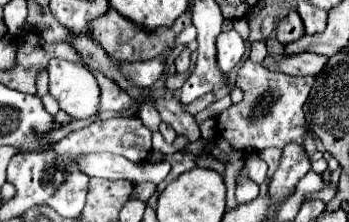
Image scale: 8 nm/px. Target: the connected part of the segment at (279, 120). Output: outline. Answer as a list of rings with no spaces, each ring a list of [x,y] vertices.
[[[243,61],[235,85],[243,91],[243,101],[231,105],[217,119],[217,135],[237,151],[263,151],[267,147],[283,149],[289,143],[305,143],[305,113],[303,105],[313,85],[313,77],[291,77],[267,71],[261,63]]]

